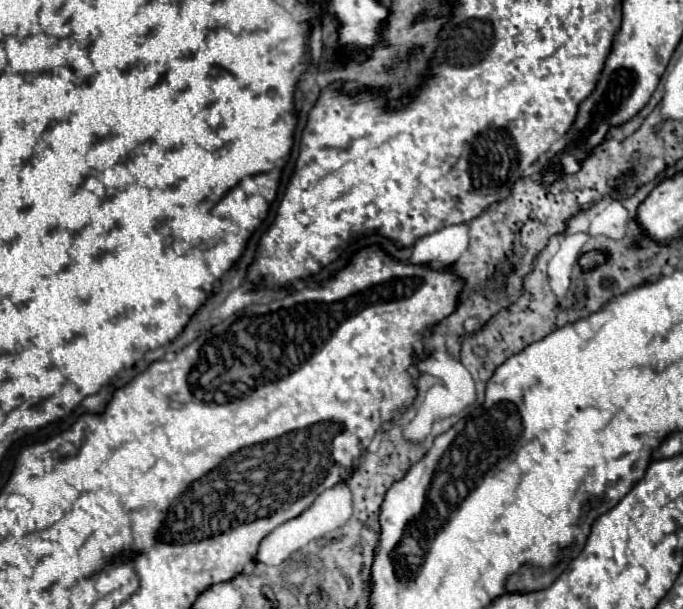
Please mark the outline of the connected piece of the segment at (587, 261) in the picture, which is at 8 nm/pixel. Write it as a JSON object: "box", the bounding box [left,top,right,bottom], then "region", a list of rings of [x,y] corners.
{"box":[577,250,607,272],"region":[[[589,250],[589,252],[581,254],[577,262],[579,262],[579,266],[581,266],[583,272],[591,272],[593,268],[603,266],[607,262],[607,254],[601,252],[601,250]]]}

